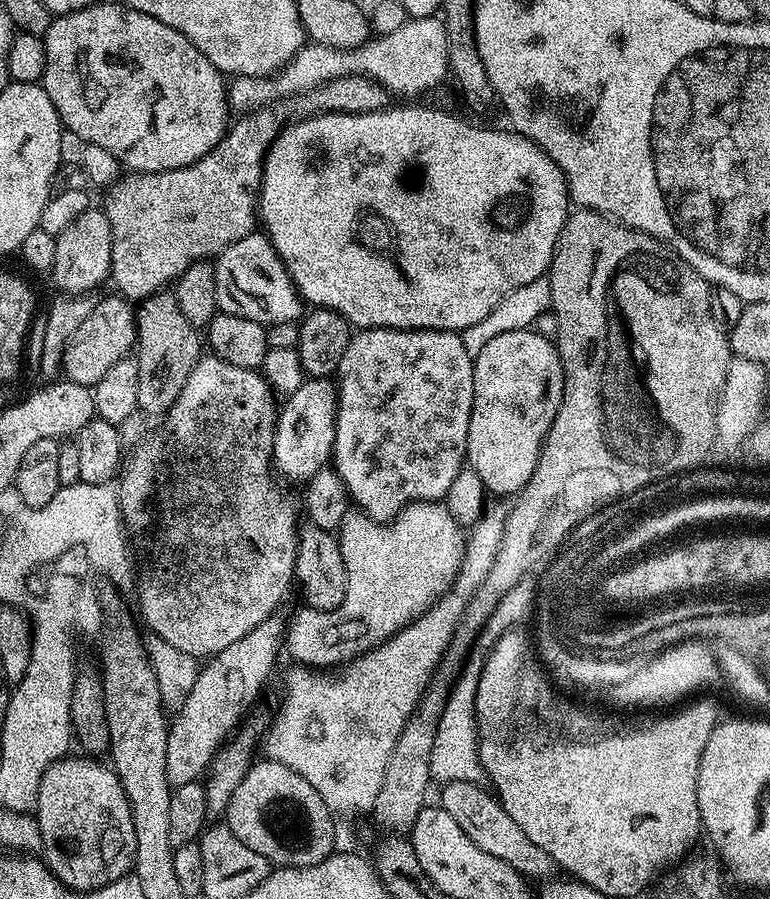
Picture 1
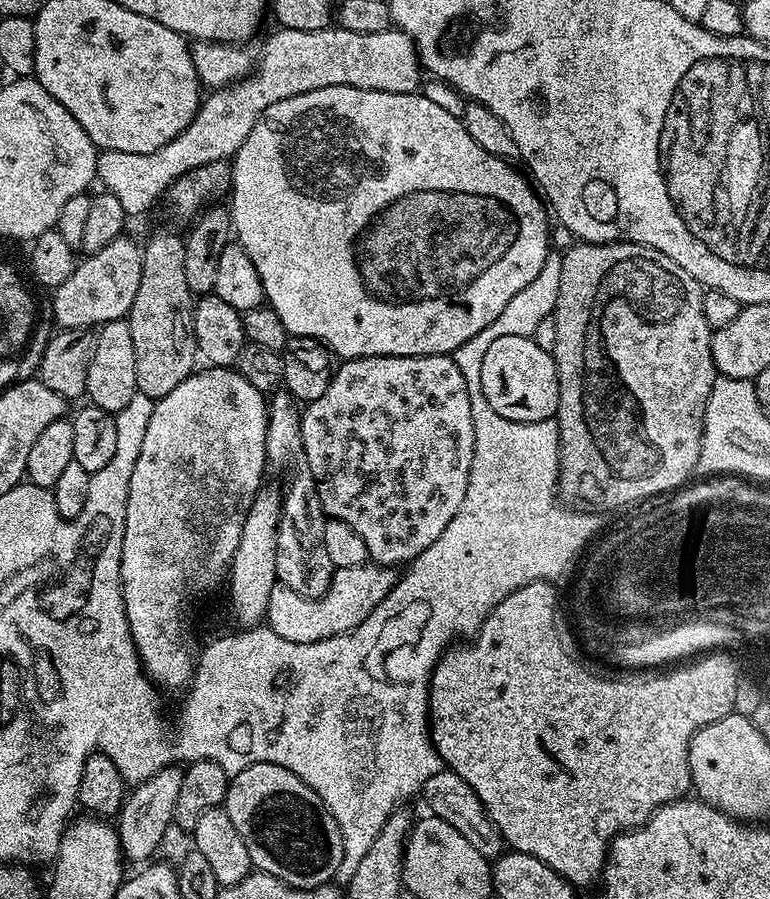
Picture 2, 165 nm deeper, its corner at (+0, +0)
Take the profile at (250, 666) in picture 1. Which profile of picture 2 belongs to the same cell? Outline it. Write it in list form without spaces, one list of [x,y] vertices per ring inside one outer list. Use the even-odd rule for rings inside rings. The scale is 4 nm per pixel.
[[[166,766],[162,770],[158,770],[157,772],[155,772],[155,774],[152,775],[150,778],[146,778],[146,782],[142,782],[141,784],[135,785],[135,787],[133,787],[131,791],[129,791],[127,795],[125,795],[124,804],[123,806],[120,807],[120,811],[114,820],[114,827],[118,835],[120,835],[120,851],[123,852],[125,861],[132,862],[132,860],[144,860],[144,859],[145,859],[144,861],[147,861],[149,858],[152,858],[152,857],[147,858],[147,856],[152,856],[155,854],[156,851],[159,850],[160,843],[162,843],[164,840],[164,831],[167,830],[168,824],[170,828],[170,825],[173,823],[172,815],[174,814],[174,802],[178,802],[178,790],[182,786],[183,777],[184,777],[183,767]]]

